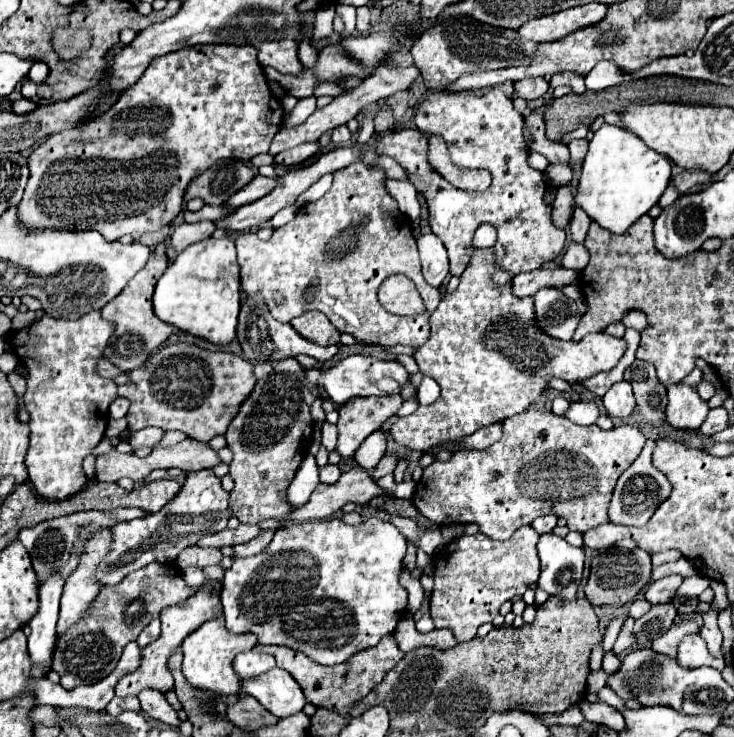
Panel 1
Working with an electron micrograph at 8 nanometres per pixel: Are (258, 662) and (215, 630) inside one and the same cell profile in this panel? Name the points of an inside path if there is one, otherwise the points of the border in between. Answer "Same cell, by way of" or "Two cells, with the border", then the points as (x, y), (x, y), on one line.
Two cells, with the border (241, 679), (239, 678), (239, 675), (236, 673), (236, 670), (234, 669), (234, 659), (240, 653), (252, 650), (254, 648)

